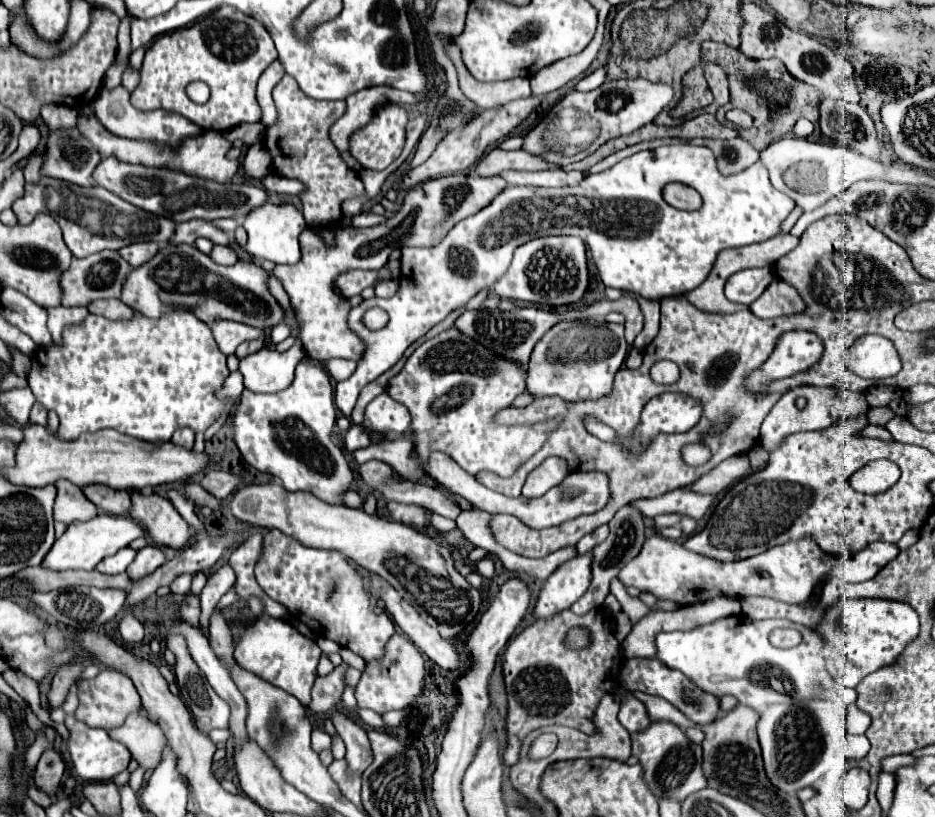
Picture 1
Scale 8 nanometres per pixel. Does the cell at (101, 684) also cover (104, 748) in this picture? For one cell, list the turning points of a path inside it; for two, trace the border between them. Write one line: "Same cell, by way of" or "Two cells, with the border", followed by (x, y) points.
Two cells, with the border (78, 685), (78, 701), (80, 703), (78, 703), (78, 708), (76, 709), (76, 719), (83, 721), (90, 727), (102, 728), (108, 732)

